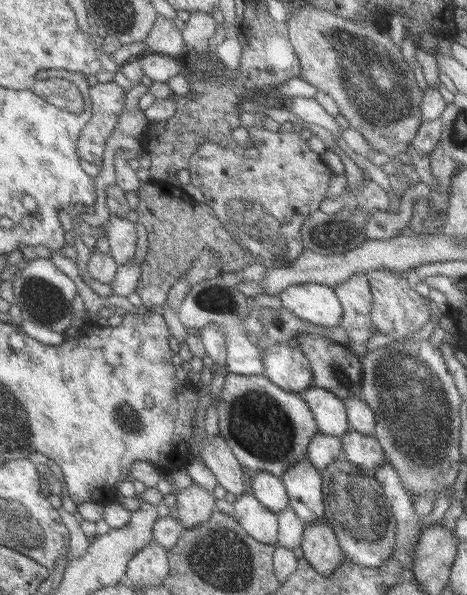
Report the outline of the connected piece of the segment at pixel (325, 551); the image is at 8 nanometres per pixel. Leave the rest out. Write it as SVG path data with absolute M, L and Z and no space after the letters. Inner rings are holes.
M323 519L303 528L299 546L302 549L302 558L322 577L330 577L344 559L334 532Z

